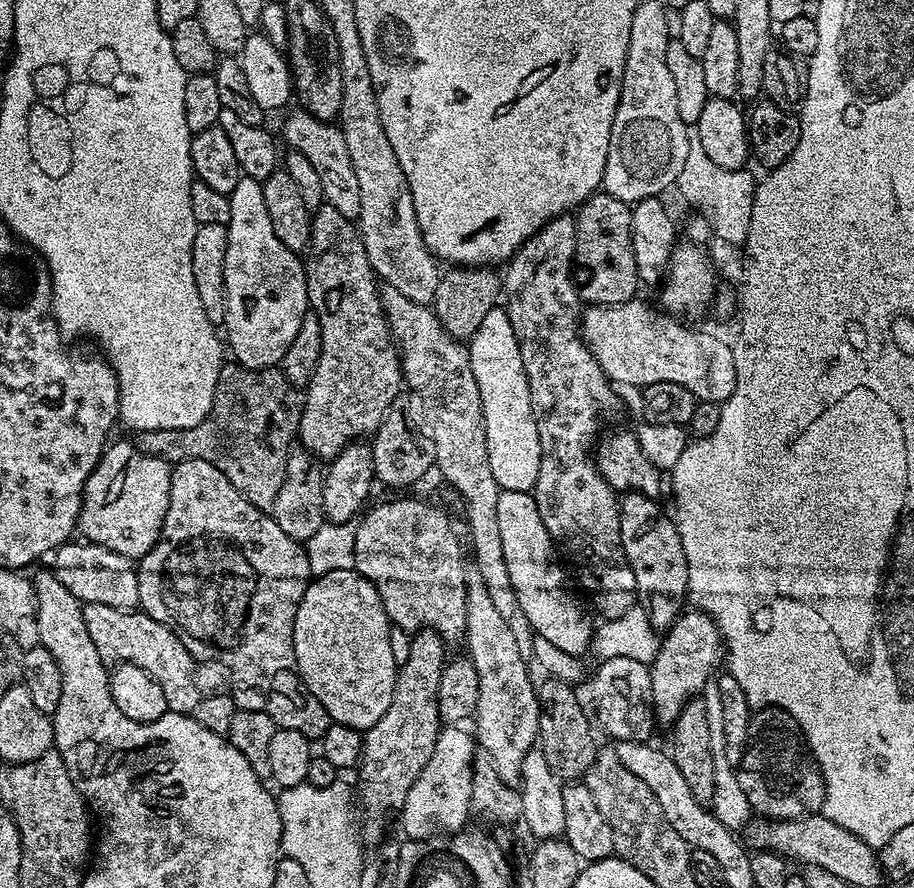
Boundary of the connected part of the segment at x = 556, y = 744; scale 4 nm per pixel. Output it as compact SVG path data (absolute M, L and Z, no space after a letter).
M544 678L542 679L544 681L539 681L538 684L538 695L540 697L540 734L538 737L538 750L541 752L542 755L546 758L546 762L548 765L550 765L550 770L554 770L554 774L556 777L558 777L561 782L576 782L579 781L581 778L583 778L585 775L587 775L588 771L590 770L590 766L594 766L594 762L596 761L596 753L598 751L598 743L596 744L596 736L594 733L592 733L592 724L593 721L590 719L588 721L588 716L586 713L584 713L584 708L582 705L580 705L580 700L578 697L576 697L576 692L571 683L566 680L559 680L559 679L553 679L553 678Z

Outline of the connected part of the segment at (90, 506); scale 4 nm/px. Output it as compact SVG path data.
M131 439L120 440L117 444L109 443L84 487L80 517L76 522L79 535L87 543L114 550L114 554L122 554L127 560L139 561L158 542L170 502L171 481L170 465L157 456L142 454Z

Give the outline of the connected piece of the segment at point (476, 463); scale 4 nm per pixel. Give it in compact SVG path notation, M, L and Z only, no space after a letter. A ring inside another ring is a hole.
M381 283L379 289L384 317L400 350L404 384L428 411L428 424L432 427L430 439L436 451L435 467L438 472L440 468L445 482L464 499L468 532L472 535L471 559L472 556L476 559L473 560L474 566L482 574L482 582L486 582L486 590L498 614L502 614L502 618L506 618L506 626L514 630L518 646L526 654L531 653L534 633L526 614L522 614L522 606L518 606L518 594L514 594L514 585L506 570L506 554L502 554L502 537L498 530L498 502L502 491L494 480L487 457L482 398L470 370L468 349L444 329L429 305L410 302L410 298L398 294L398 290L389 284Z

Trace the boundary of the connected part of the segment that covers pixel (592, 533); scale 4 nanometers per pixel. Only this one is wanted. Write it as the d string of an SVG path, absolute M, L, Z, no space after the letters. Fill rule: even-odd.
M568 214L555 216L507 261L508 273L505 271L502 276L502 292L506 300L508 296L506 309L520 343L522 363L533 400L533 414L537 419L538 434L541 435L541 472L534 489L534 499L542 526L546 526L553 545L559 551L561 548L572 559L580 575L580 584L592 595L592 604L601 612L600 616L604 620L612 620L633 608L638 597L634 570L630 570L620 537L618 492L608 485L607 478L596 469L592 461L592 443L600 432L600 416L618 411L620 400L616 397L617 389L594 354L590 354L580 335L582 301L574 279L577 242L575 219Z

